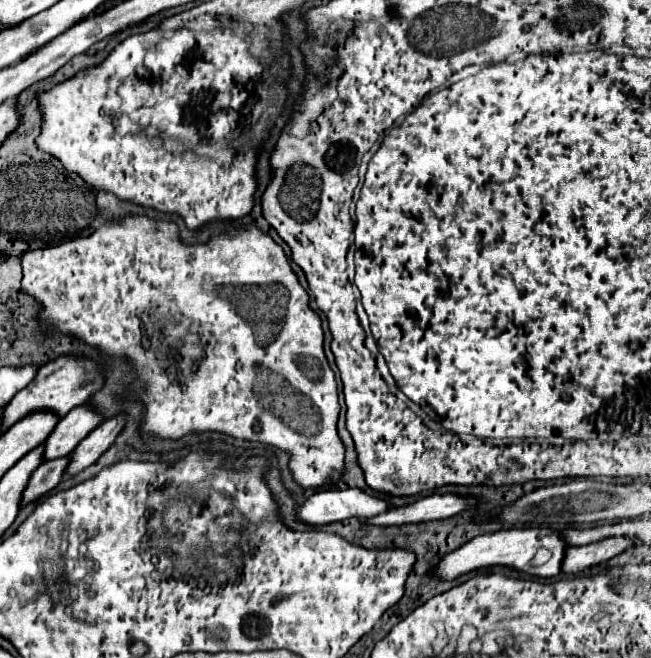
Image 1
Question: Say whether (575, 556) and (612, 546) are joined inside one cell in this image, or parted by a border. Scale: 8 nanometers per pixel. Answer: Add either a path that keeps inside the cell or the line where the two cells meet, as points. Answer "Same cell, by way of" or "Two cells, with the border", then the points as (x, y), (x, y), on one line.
Same cell, by way of (593, 547)

